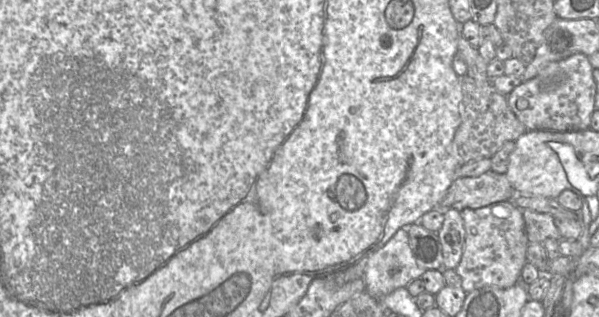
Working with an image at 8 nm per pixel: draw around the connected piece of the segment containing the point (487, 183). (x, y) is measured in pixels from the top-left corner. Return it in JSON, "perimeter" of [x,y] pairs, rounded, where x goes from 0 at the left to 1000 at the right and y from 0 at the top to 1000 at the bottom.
{"perimeter":[[[816,536],[798,558],[760,562],[730,656],[798,659],[836,634],[858,634],[861,612],[843,549]]]}

